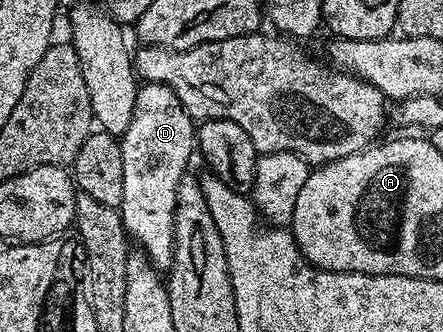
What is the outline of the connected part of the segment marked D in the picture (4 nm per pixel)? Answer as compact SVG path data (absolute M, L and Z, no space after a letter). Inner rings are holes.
M144 82L137 93L137 101L133 105L133 121L129 121L129 129L125 129L125 133L121 136L121 162L125 164L125 193L121 197L119 207L123 216L123 228L126 229L128 236L137 242L138 250L144 255L151 258L151 264L155 266L161 273L166 272L170 268L173 261L173 253L175 252L175 206L177 205L177 185L181 181L183 175L188 174L189 167L187 162L191 159L191 154L197 151L197 123L191 118L191 115L181 105L181 101L177 97L177 93L173 93L173 89L169 89L163 83Z

